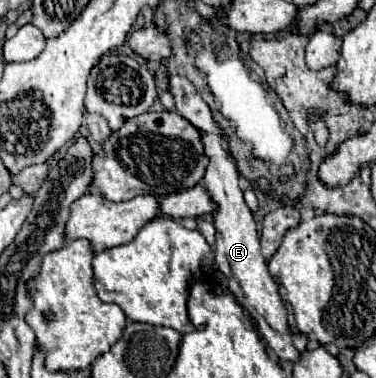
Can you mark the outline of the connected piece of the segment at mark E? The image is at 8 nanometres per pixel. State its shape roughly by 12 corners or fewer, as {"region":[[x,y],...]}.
{"region":[[169,75],[177,113],[209,159],[215,265],[267,347],[297,361],[279,287],[259,251],[229,137],[195,85]]}

